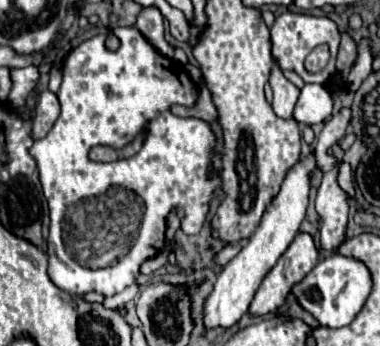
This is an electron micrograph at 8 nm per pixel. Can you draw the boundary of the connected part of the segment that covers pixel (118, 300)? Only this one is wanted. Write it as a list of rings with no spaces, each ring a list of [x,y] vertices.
[[[126,288],[121,293],[115,294],[112,297],[105,298],[102,303],[104,307],[109,309],[119,309],[123,307],[128,301],[134,299],[136,296],[130,296],[132,288]]]

